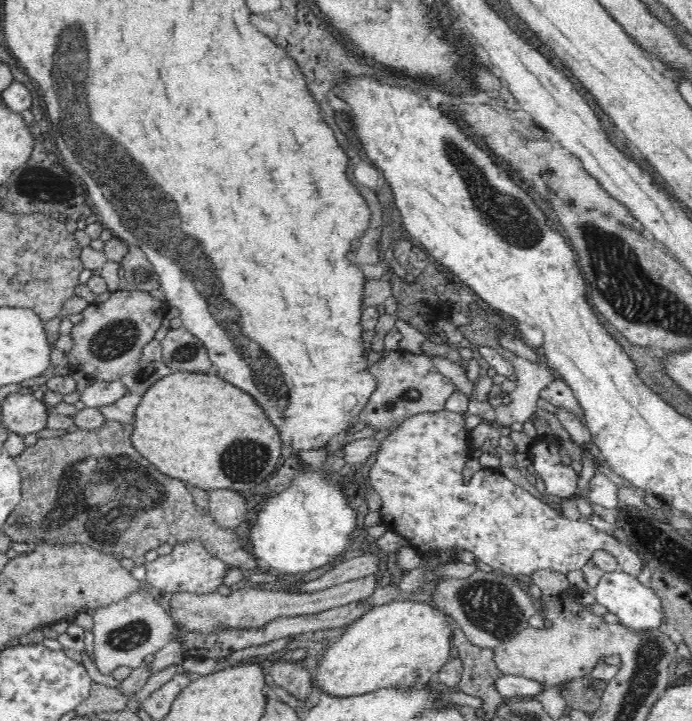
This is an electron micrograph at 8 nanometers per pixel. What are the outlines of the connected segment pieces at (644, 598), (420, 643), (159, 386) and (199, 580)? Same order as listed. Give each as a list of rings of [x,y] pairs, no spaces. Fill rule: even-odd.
[[[621,568],[602,571],[600,578],[596,580],[596,584],[590,588],[590,591],[598,603],[616,614],[619,620],[628,626],[642,630],[644,626],[669,625],[662,616],[662,606],[656,591],[648,584],[640,582],[635,575],[628,574]]]
[[[418,596],[412,600],[396,598],[374,605],[351,623],[336,643],[327,648],[317,669],[319,682],[328,690],[336,691],[336,694],[358,694],[376,686],[388,686],[389,683],[433,680],[440,666],[450,658],[450,647],[453,646],[451,620],[451,614]]]
[[[171,371],[150,384],[142,394],[140,402],[134,408],[134,423],[130,432],[130,442],[134,450],[156,466],[162,474],[190,483],[197,489],[223,488],[231,491],[251,492],[260,484],[278,462],[280,440],[276,438],[274,426],[260,414],[260,408],[248,394],[236,390],[226,381],[209,373]]]
[[[186,541],[174,547],[168,556],[159,556],[158,559],[144,563],[145,580],[143,583],[152,586],[161,592],[171,592],[172,590],[189,590],[190,592],[212,592],[217,590],[217,586],[224,582],[224,563],[207,554],[198,543]]]

